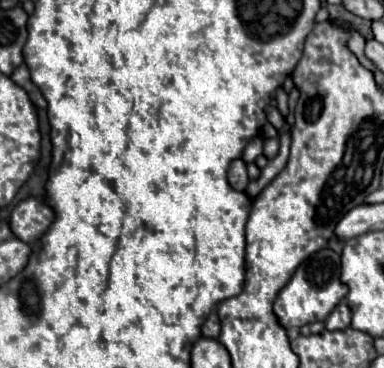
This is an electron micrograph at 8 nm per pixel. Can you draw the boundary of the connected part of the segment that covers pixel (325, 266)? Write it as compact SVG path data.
M323 248L309 256L287 282L287 286L279 292L275 300L275 314L283 326L301 326L307 322L323 320L347 294L347 286L341 282L341 258L331 248Z

